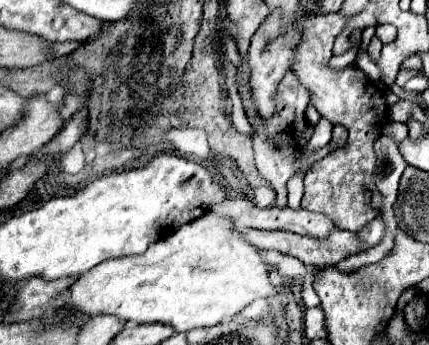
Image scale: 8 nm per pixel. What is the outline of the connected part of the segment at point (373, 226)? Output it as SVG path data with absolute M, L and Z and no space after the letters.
M377 216L375 220L371 220L361 232L357 232L357 236L367 244L367 246L375 246L375 244L379 244L381 240L383 240L383 236L385 236L385 222L383 222L383 218L381 216Z

